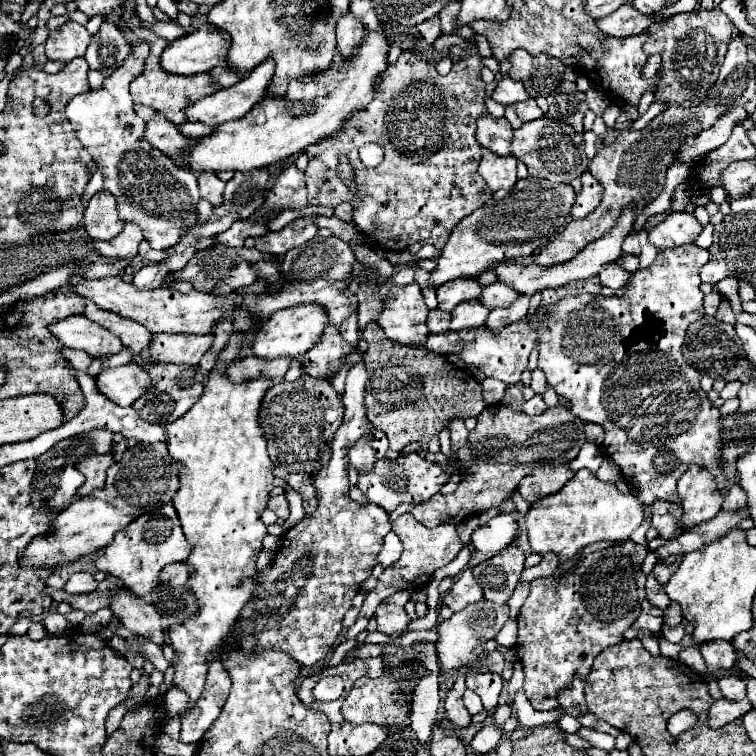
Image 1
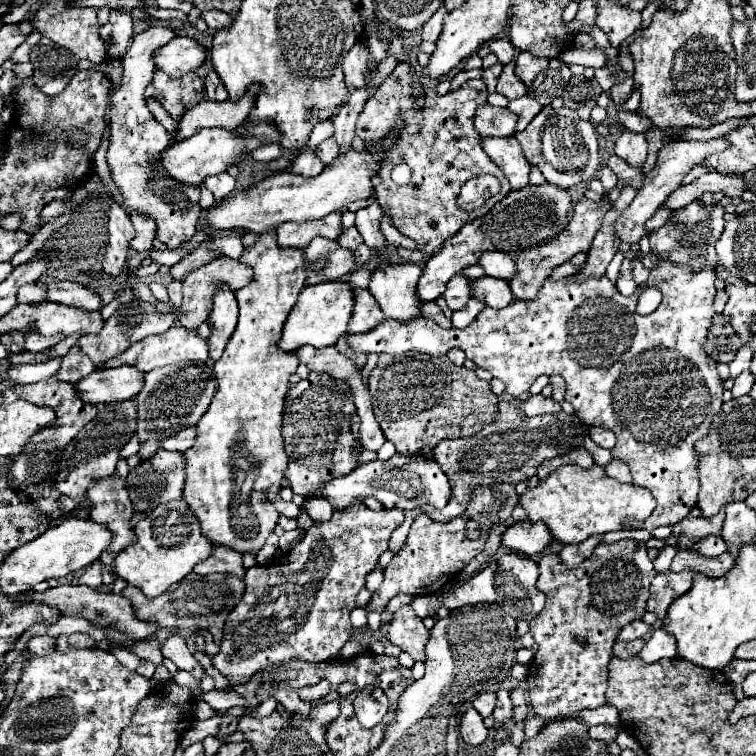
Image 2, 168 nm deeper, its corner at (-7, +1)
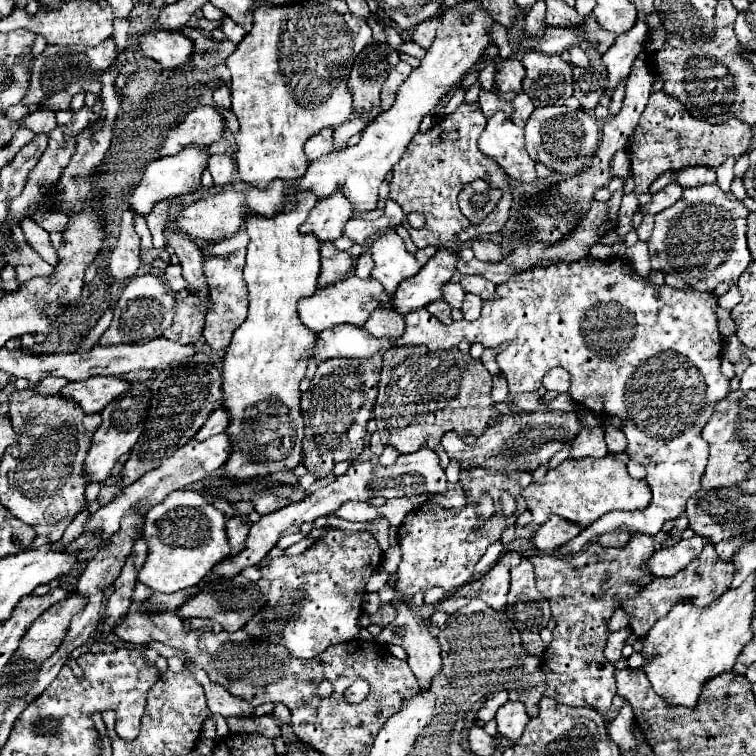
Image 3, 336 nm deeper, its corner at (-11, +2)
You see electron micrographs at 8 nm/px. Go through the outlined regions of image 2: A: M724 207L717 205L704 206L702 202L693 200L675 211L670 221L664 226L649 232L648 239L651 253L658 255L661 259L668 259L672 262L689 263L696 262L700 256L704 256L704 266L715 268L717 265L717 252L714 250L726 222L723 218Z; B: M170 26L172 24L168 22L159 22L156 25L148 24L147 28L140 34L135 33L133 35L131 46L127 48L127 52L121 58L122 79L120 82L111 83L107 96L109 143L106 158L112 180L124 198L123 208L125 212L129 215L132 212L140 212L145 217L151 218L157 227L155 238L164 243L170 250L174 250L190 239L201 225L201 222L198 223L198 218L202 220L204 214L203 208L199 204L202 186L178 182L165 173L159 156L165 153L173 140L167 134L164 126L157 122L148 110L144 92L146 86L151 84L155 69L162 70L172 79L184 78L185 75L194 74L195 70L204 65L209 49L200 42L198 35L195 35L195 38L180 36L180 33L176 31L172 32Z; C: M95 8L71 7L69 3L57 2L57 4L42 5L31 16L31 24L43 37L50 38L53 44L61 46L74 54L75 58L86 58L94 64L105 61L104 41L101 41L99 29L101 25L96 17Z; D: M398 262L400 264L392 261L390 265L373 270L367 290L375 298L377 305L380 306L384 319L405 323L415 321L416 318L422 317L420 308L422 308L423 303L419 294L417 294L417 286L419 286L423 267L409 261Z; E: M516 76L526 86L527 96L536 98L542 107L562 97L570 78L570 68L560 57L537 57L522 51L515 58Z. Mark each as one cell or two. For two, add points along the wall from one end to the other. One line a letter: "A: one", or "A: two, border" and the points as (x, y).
A: one
B: two, border (176, 32), (169, 41), (153, 54), (153, 62), (157, 68)
C: one
D: one
E: one

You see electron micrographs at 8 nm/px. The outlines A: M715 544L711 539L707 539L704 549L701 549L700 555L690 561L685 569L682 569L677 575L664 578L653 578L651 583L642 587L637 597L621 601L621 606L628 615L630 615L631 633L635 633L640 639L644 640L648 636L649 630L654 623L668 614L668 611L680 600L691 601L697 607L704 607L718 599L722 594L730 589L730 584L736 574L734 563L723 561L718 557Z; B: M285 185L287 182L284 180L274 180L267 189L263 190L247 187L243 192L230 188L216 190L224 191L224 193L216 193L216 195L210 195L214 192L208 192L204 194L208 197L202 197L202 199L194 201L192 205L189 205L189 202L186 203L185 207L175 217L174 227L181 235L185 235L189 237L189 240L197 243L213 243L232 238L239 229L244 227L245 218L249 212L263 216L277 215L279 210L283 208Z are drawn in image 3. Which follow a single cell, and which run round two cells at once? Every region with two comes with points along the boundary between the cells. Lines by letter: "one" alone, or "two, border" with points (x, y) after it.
A: one
B: one

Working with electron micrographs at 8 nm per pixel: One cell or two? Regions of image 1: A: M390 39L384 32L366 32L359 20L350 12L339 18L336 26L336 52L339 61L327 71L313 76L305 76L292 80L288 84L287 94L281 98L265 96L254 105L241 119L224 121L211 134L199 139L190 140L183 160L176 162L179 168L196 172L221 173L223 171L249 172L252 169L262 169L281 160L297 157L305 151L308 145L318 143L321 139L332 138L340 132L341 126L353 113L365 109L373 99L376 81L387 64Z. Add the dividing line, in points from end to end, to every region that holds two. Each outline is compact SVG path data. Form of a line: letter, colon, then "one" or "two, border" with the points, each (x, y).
A: two, border (366, 32), (357, 48), (357, 52), (350, 58), (339, 60)

